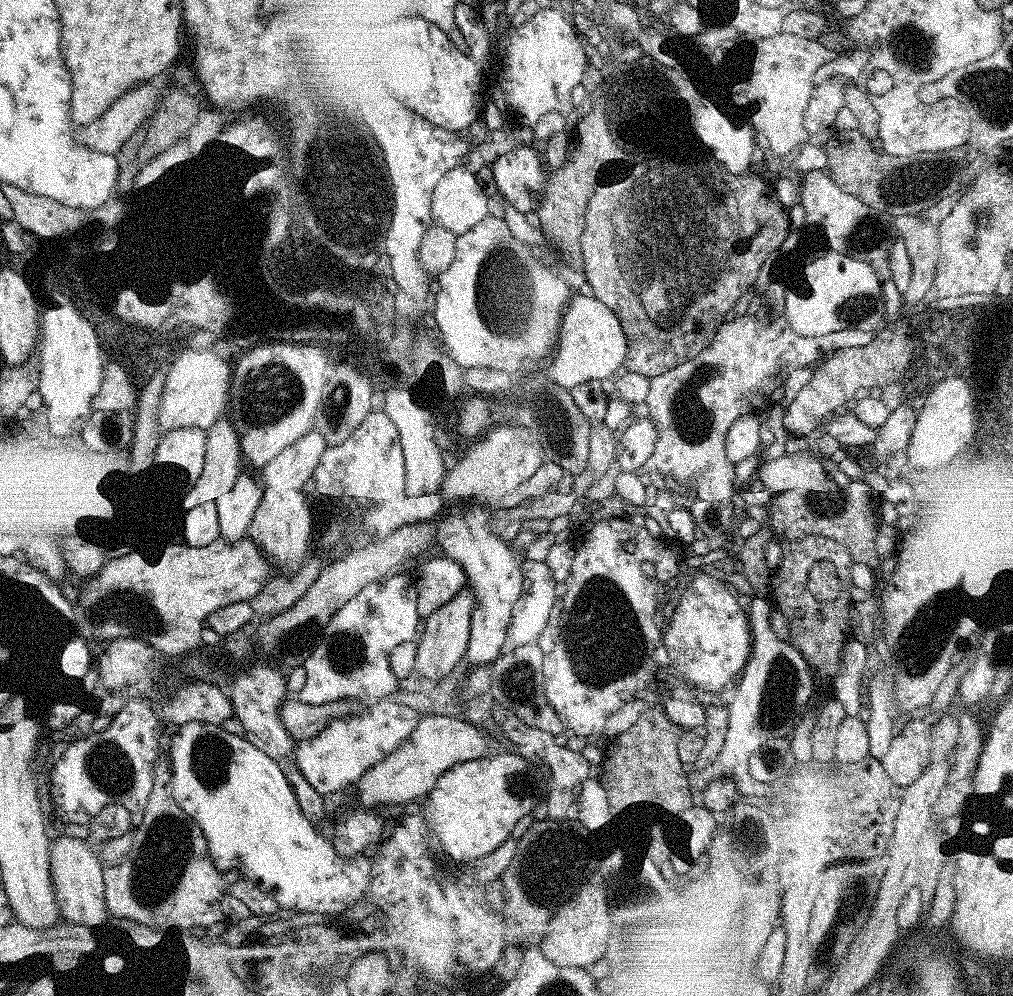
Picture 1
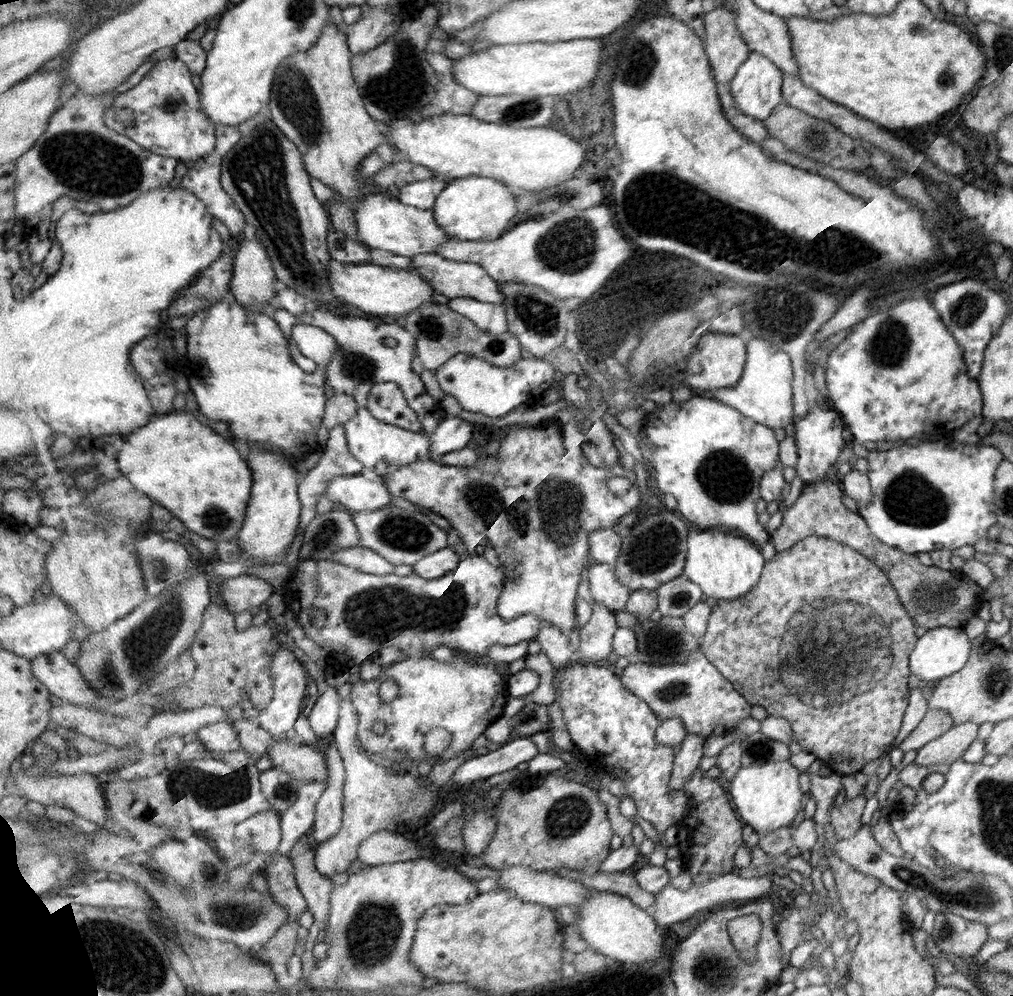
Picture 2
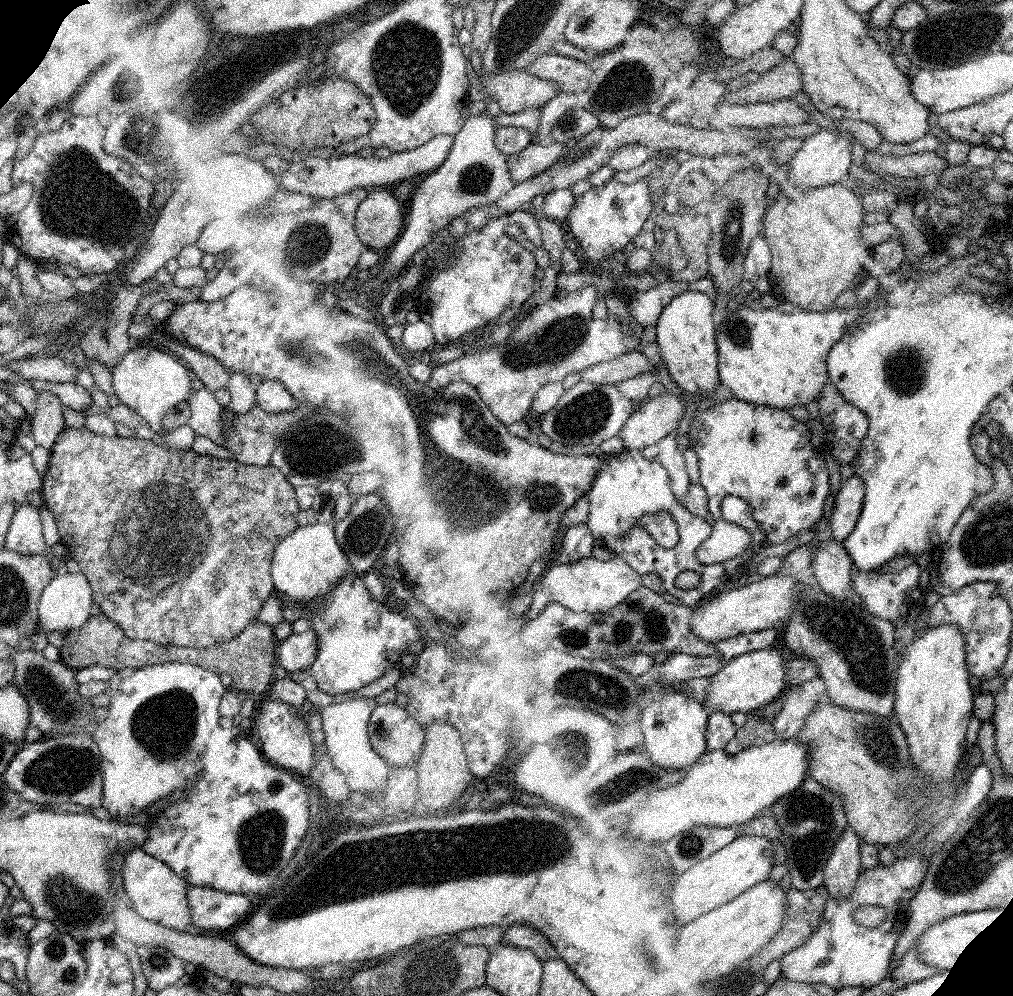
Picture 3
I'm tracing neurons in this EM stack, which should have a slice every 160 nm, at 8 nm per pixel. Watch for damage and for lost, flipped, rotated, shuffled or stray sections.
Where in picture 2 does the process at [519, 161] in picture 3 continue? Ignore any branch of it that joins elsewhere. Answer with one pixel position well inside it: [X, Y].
[302, 762]

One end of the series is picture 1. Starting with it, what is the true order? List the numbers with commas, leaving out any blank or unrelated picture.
1, 2, 3

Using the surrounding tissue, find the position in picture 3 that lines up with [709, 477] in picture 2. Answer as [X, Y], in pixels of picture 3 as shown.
[349, 621]

